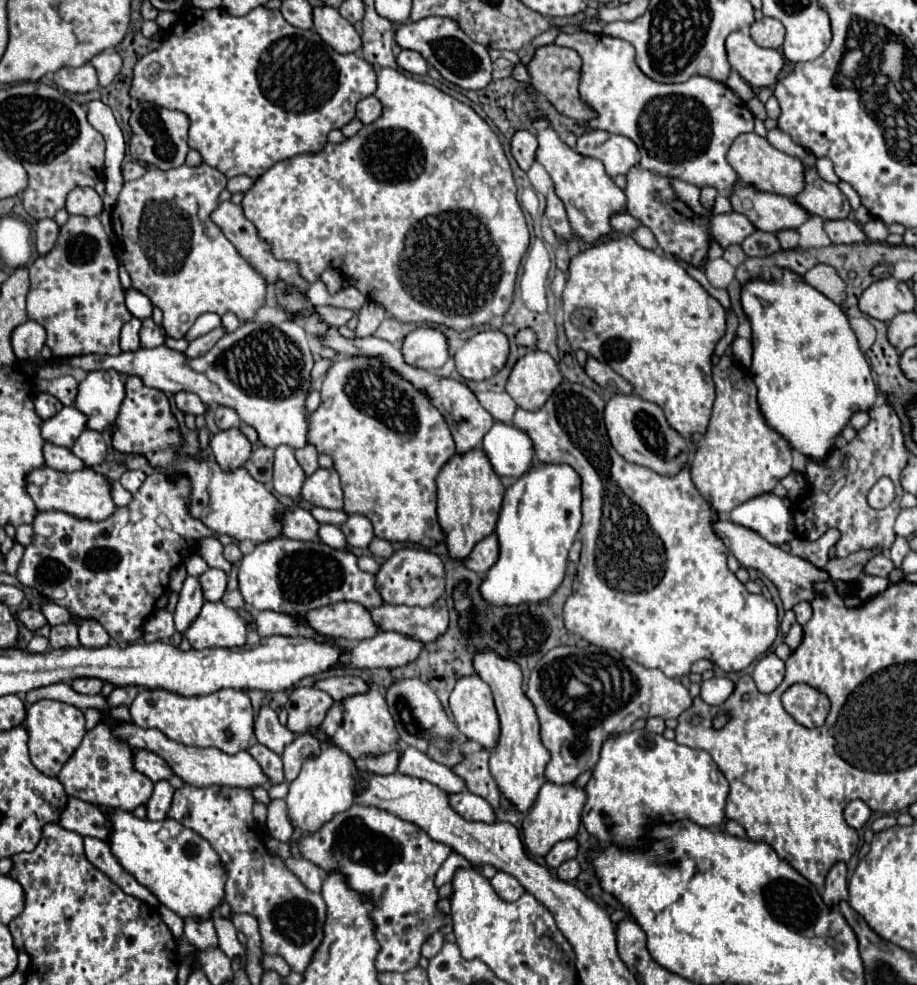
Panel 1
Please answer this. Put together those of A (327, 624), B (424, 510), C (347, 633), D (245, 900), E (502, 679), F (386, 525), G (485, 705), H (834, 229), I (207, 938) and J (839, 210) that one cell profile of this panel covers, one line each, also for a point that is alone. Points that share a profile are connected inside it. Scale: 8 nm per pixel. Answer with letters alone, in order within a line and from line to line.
A C
B F
D
E
G
H
I
J

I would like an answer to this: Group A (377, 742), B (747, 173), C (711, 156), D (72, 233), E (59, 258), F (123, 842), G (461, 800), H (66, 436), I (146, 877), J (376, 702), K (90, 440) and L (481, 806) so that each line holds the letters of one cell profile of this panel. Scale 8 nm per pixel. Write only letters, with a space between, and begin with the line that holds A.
A J
B
C
D E
F I
G L
H
K

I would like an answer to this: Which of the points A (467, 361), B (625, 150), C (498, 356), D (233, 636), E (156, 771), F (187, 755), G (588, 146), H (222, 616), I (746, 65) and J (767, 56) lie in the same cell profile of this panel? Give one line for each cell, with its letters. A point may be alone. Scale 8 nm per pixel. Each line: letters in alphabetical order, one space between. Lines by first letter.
A C
B G
D H
E
F
I J

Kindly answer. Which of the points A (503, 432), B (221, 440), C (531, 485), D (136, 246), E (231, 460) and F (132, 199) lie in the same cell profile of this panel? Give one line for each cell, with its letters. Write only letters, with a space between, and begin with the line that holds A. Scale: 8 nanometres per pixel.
A
B E
C
D F

